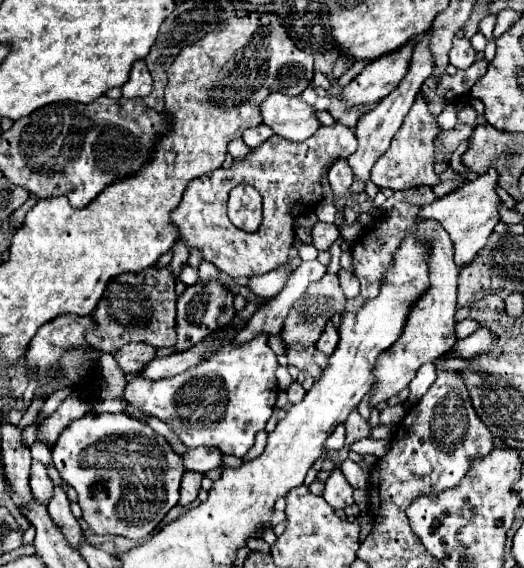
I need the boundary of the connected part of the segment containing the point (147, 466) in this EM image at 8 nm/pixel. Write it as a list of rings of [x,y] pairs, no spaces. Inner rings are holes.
[[[86,414],[70,422],[54,444],[52,458],[60,476],[78,492],[82,518],[88,522],[94,534],[116,534],[132,540],[146,538],[156,530],[156,526],[170,512],[170,508],[178,504],[184,462],[170,448],[164,436],[156,434],[146,422],[136,420],[128,414]]]

